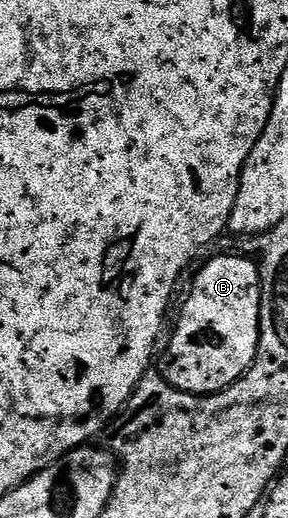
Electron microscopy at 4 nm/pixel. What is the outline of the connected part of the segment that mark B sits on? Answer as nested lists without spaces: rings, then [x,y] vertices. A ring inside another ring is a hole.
[[[216,256],[197,274],[190,292],[180,310],[174,334],[162,356],[162,379],[178,392],[207,396],[222,392],[241,380],[254,364],[259,346],[259,312],[262,305],[262,287],[257,263],[248,256]]]

